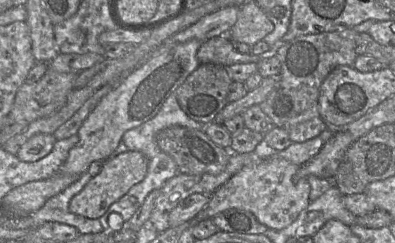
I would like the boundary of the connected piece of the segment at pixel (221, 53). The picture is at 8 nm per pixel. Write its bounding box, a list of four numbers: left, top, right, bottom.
[197,36,263,67]

